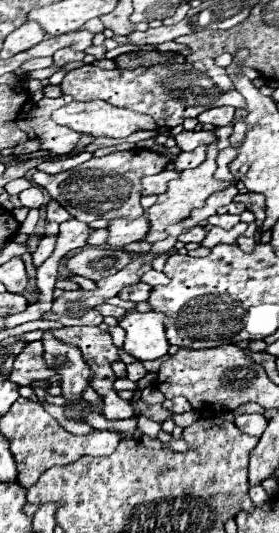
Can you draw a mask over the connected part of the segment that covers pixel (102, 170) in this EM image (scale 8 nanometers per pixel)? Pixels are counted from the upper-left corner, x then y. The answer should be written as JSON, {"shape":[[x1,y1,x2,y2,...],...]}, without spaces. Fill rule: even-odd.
{"shape":[[134,148,126,152,112,152,106,156,92,156,88,162,60,172,60,174,44,174,34,172,32,182,42,186,58,204,62,204,76,220,82,222,94,222,98,218,104,220,116,220,116,218,140,218,142,206,140,206,140,180,148,174,158,174,168,166,168,158,160,156,150,150]]}

